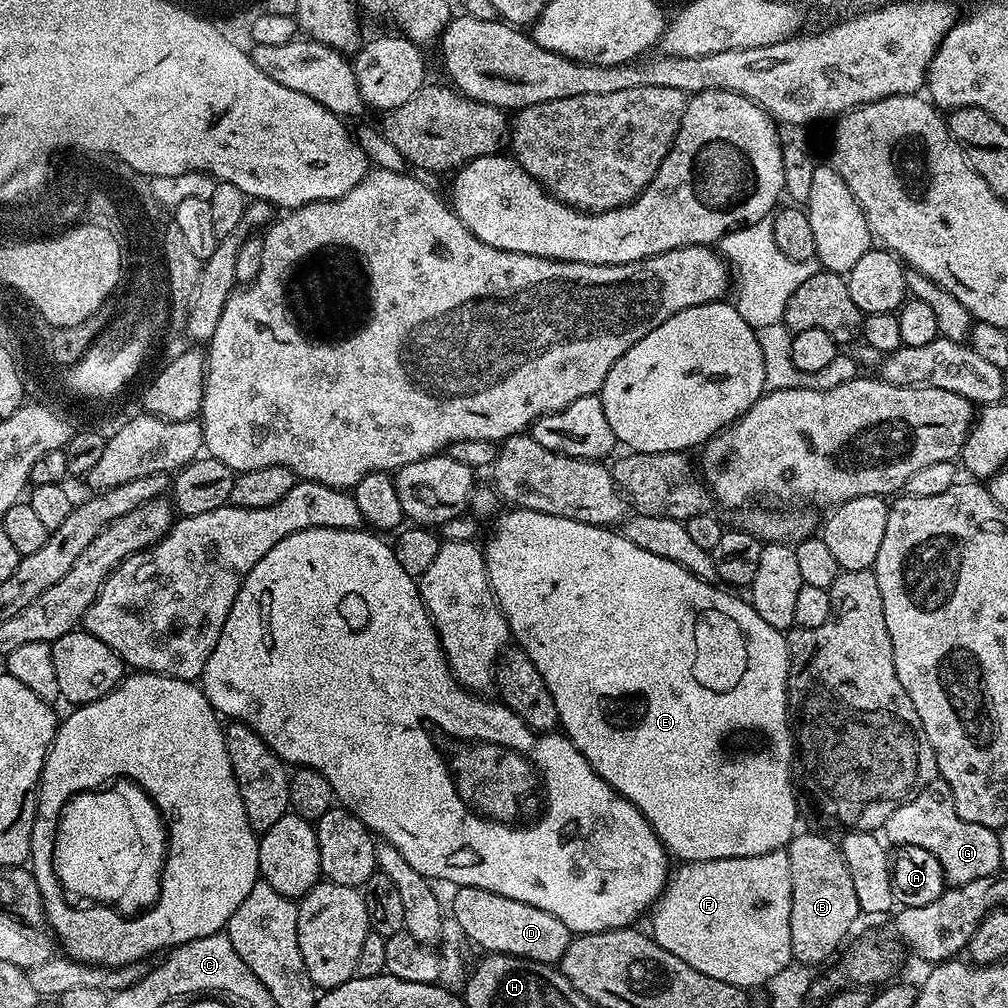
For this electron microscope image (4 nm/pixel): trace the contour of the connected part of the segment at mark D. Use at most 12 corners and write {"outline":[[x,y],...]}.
{"outline":[[457,887],[451,919],[485,953],[559,965],[573,933],[554,914]]}

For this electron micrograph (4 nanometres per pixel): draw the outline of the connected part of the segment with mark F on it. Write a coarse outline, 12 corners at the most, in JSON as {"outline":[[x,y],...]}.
{"outline":[[787,849],[687,861],[656,944],[745,990],[790,964]]}

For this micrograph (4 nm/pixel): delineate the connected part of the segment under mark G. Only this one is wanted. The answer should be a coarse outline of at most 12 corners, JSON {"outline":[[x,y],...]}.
{"outline":[[939,778],[882,832],[930,850],[952,886],[1001,871],[997,829],[958,818]]}

